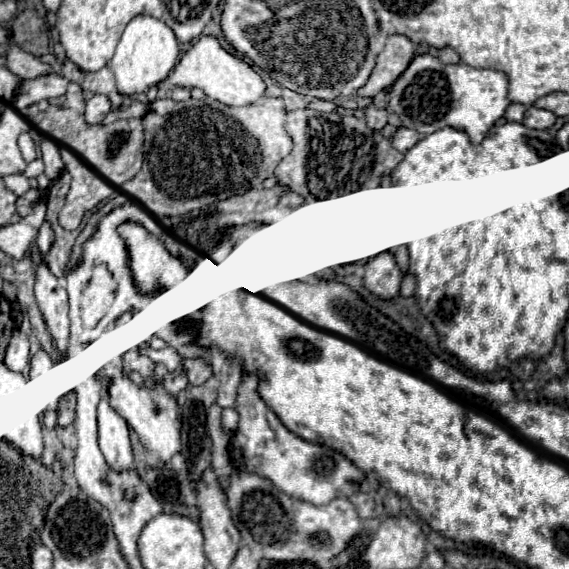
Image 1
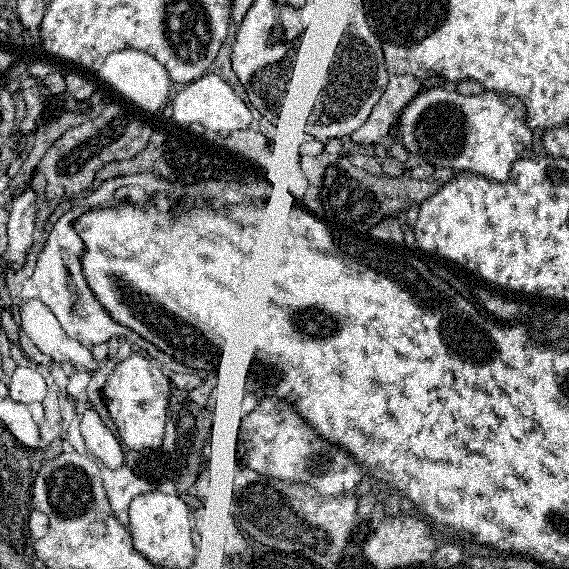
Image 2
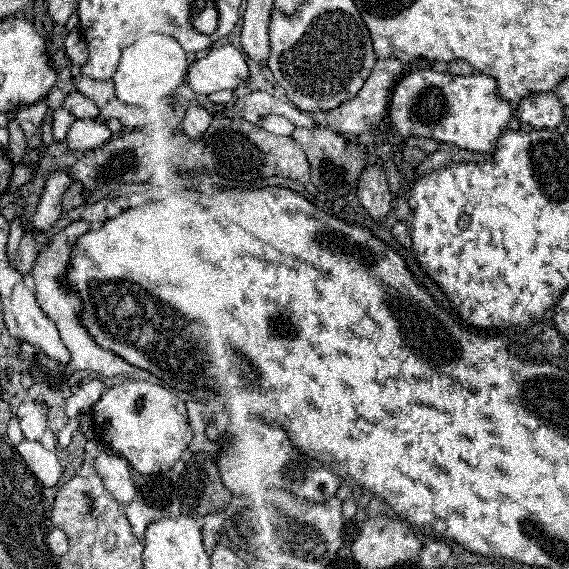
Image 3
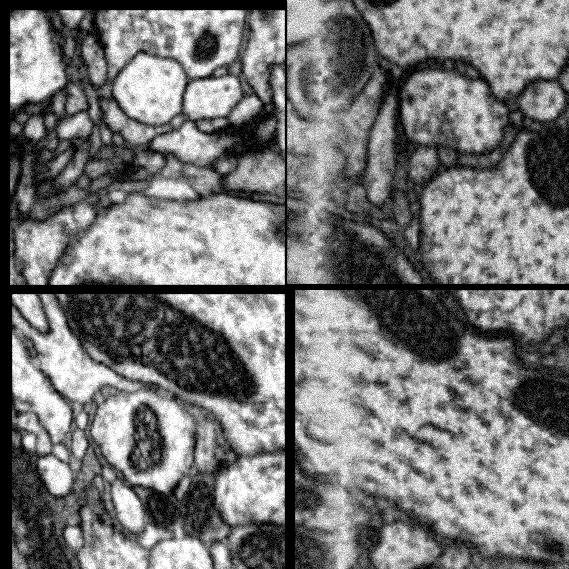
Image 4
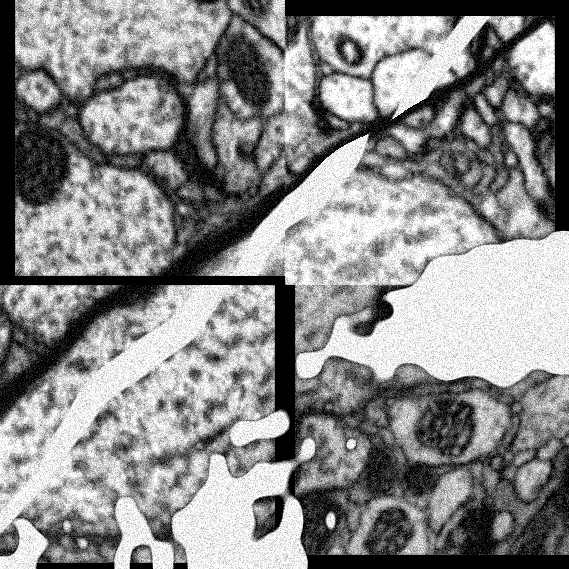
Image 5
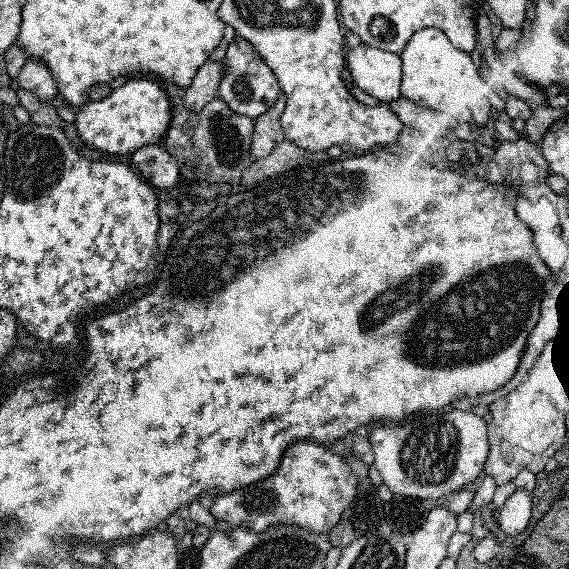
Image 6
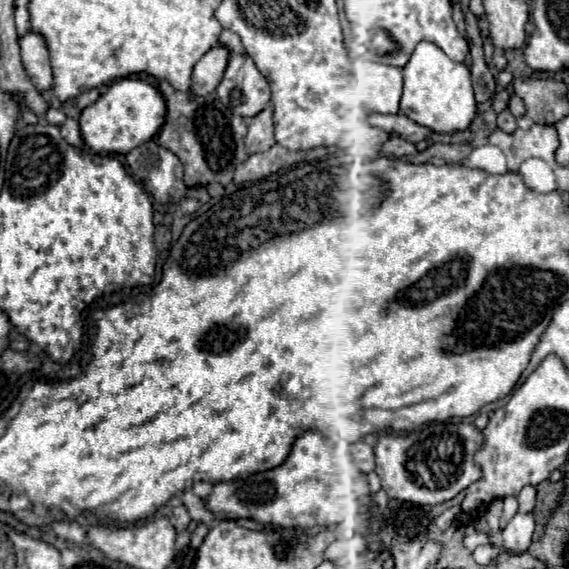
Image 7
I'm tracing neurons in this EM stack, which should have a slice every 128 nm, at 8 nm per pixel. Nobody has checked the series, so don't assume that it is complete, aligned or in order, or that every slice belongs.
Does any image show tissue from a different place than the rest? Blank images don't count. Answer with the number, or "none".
none

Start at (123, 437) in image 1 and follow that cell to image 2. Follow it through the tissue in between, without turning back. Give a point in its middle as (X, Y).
(102, 441)

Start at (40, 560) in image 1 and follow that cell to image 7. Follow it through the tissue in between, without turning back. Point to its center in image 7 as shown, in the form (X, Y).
(483, 555)

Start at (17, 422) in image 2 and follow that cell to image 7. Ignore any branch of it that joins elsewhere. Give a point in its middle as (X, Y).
(516, 536)

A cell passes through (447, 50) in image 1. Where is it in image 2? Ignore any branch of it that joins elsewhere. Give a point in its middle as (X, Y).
(468, 87)

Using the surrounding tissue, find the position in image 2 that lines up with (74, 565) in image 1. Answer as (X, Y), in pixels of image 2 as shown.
(60, 527)

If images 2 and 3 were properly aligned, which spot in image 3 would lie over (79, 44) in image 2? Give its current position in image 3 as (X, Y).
(106, 33)

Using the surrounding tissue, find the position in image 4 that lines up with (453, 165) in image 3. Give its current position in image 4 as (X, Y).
(458, 169)

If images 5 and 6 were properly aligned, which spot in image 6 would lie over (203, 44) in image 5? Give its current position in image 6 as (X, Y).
(196, 45)

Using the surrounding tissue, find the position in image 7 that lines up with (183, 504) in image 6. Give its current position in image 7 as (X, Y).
(188, 491)

